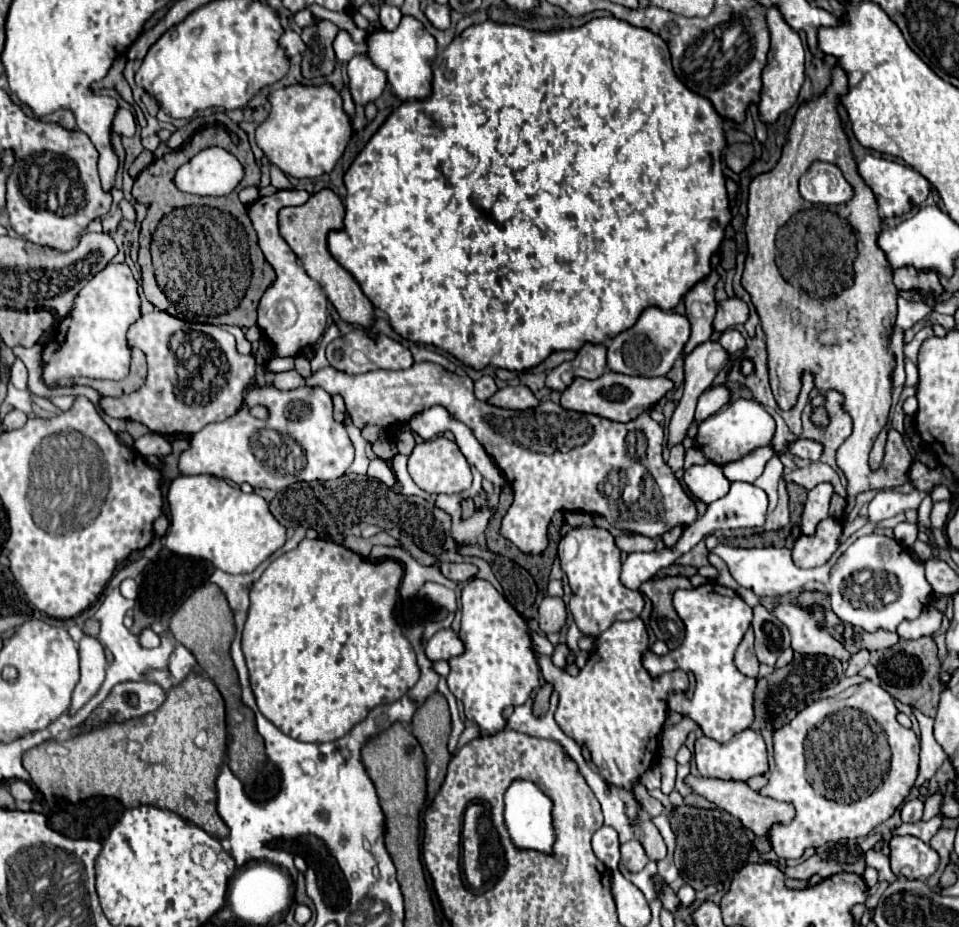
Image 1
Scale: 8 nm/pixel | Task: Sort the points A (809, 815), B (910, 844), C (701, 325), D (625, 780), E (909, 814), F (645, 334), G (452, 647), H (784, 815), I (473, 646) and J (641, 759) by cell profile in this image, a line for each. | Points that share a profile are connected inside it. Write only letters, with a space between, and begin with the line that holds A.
A
B
C
D J
E
F
G
H
I

